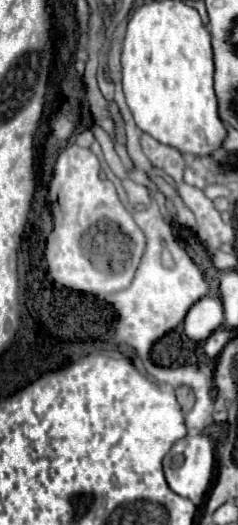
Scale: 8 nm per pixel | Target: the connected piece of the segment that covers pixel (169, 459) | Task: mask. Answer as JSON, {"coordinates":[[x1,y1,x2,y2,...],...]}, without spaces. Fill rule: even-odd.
{"coordinates":[[186,435,178,443,172,445,172,449,164,457,164,473,170,489,192,503,200,505,212,479,212,467,214,467,214,445,208,435]]}

